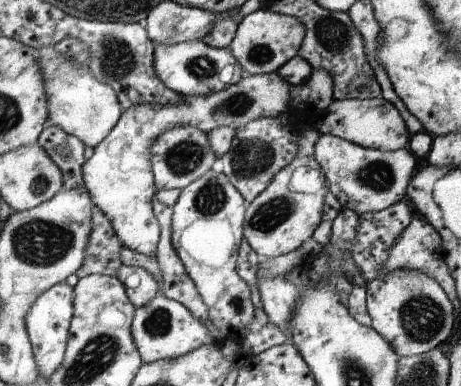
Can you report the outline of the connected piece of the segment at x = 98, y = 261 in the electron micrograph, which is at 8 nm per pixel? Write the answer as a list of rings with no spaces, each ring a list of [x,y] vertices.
[[[96,207],[93,212],[93,230],[89,238],[88,255],[76,276],[79,279],[95,273],[123,276],[124,273],[121,271],[123,247],[124,244],[109,217]]]

